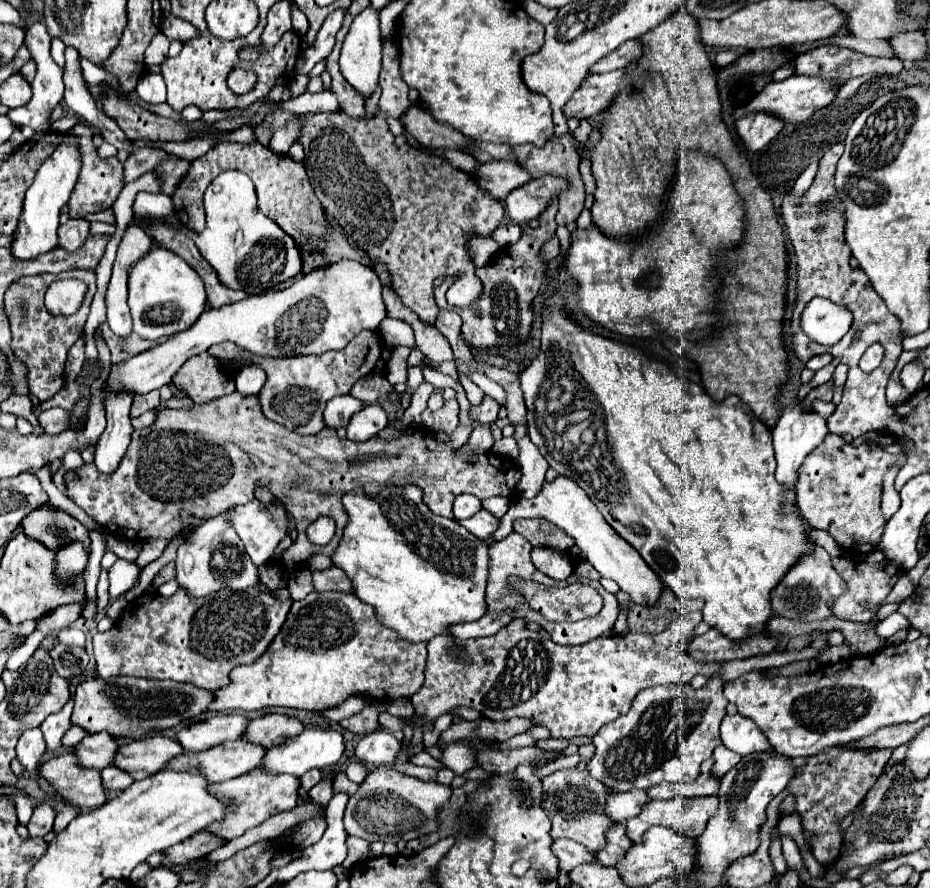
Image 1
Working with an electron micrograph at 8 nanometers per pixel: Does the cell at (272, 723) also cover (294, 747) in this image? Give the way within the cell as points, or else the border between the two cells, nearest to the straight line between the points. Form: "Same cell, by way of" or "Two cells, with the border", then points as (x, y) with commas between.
Two cells, with the border (267, 749), (283, 745), (283, 742), (286, 742), (287, 738), (294, 738), (296, 735), (302, 734), (306, 730), (306, 728)

